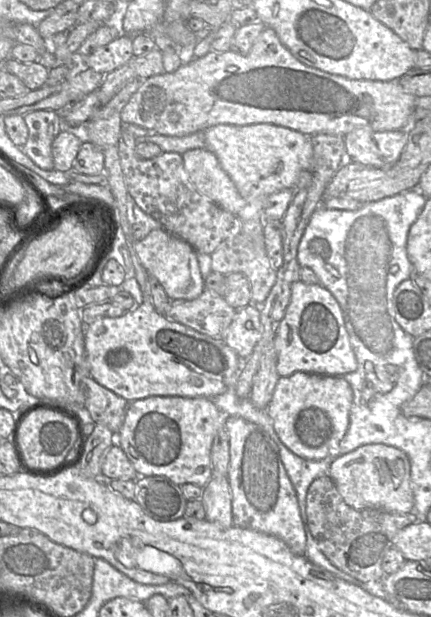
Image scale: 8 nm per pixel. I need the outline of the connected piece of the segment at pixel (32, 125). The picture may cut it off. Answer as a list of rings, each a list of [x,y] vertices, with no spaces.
[[[37,110],[24,115],[28,139],[23,152],[41,169],[53,170],[52,142],[65,128],[62,115],[52,110]]]

